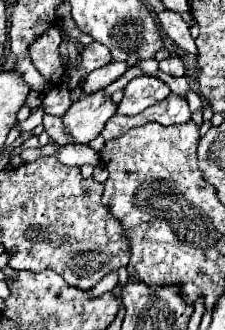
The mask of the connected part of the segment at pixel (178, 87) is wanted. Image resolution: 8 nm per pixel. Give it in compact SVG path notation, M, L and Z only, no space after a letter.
M158 70L154 76L158 76L160 80L164 80L164 82L170 86L170 90L172 90L174 94L178 94L178 96L186 96L186 92L190 90L190 86L188 86L186 78L176 78L176 76L164 74L164 72L160 72L160 70Z

